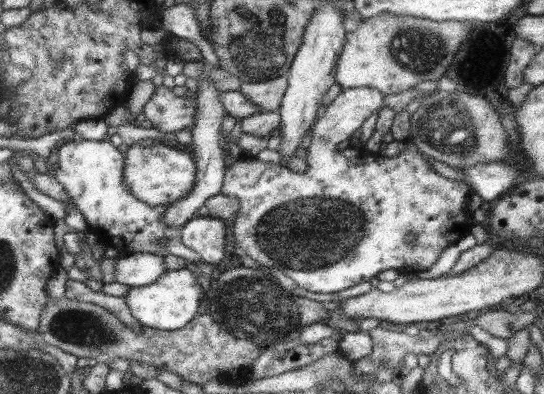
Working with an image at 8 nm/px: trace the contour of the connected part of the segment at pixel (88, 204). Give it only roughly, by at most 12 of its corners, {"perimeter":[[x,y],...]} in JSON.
{"perimeter":[[104,141],[58,149],[56,182],[109,254],[168,252],[170,204],[122,184],[124,153]]}

